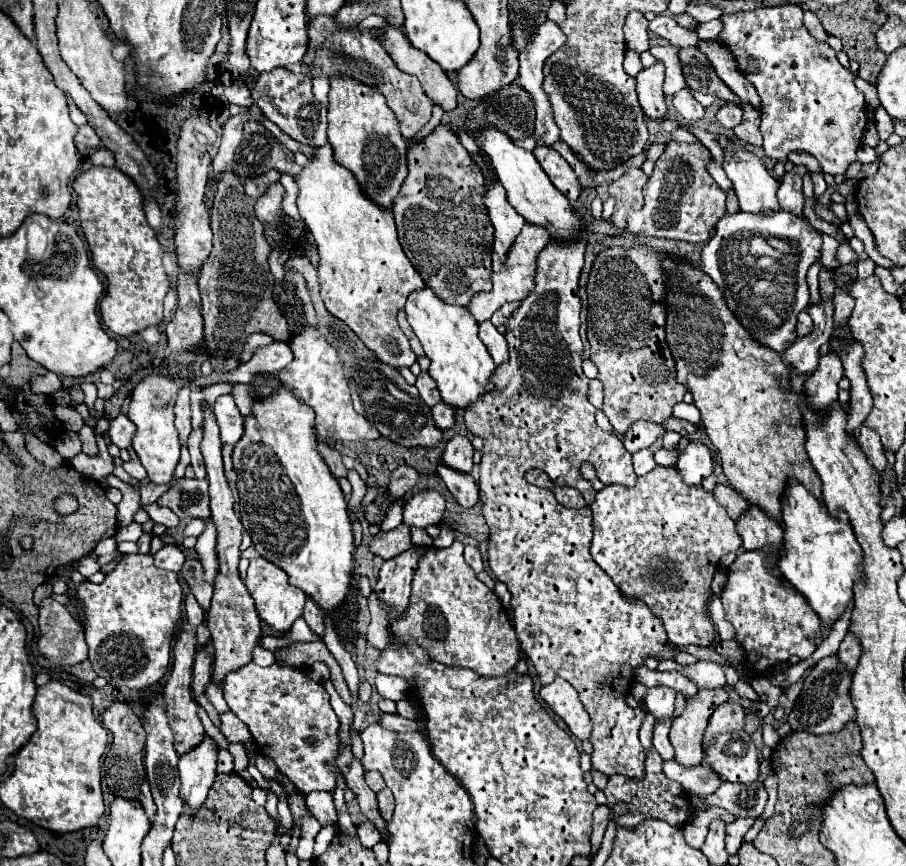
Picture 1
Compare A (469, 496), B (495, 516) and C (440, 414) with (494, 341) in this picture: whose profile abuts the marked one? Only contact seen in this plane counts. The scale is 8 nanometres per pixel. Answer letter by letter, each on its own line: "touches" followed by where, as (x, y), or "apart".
A: apart
B: touches (508, 351)
C: apart

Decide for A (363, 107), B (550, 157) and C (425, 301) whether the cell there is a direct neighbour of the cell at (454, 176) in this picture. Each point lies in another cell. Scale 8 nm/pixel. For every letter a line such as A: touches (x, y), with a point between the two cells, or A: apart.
A: touches (406, 173)
B: apart
C: touches (443, 299)

